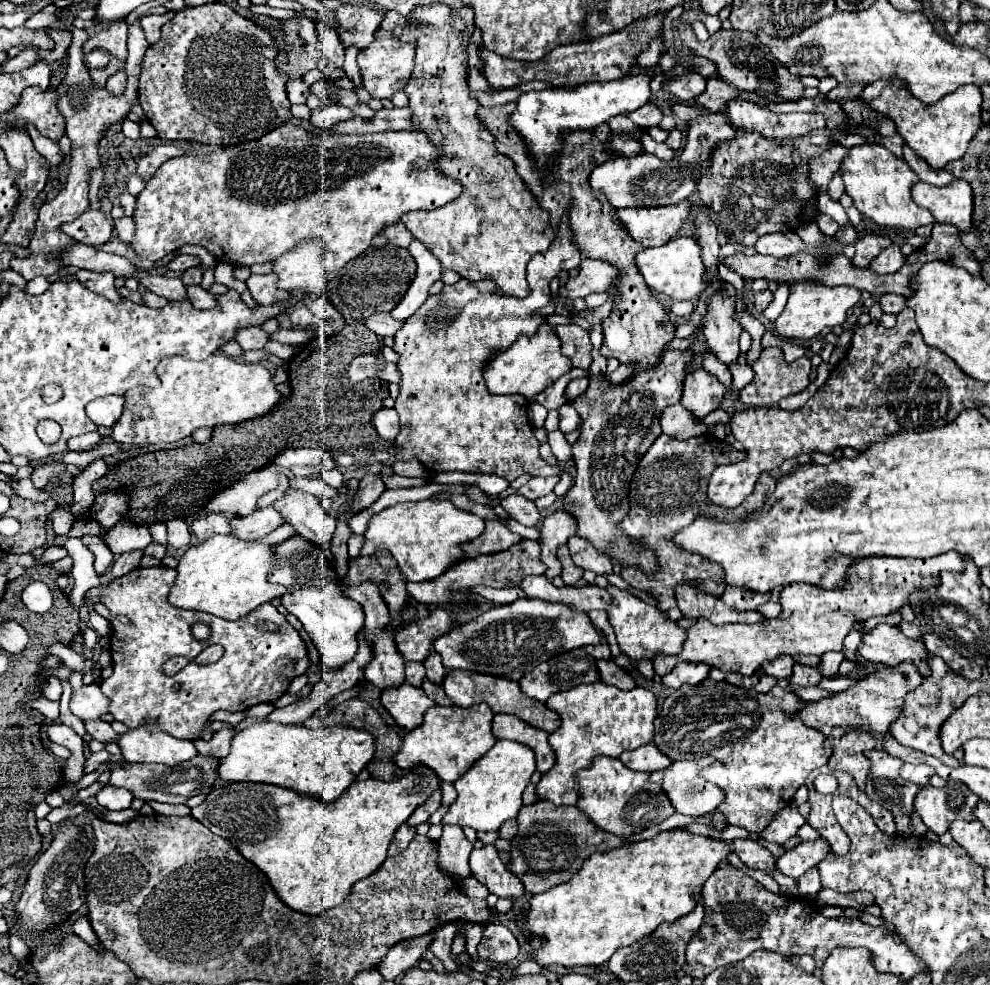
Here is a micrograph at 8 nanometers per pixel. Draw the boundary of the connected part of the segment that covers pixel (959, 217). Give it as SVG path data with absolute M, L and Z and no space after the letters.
M954 180L942 188L916 182L916 186L912 186L912 200L930 210L940 224L952 224L964 232L972 228L974 194L964 180Z

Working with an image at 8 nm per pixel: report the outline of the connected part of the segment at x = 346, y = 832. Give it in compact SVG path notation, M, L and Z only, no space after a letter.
M416 764L398 780L352 782L338 800L326 804L284 786L232 782L214 788L200 806L192 808L192 816L234 842L238 852L268 876L286 906L316 916L338 906L356 880L382 866L394 832L440 784L434 770Z

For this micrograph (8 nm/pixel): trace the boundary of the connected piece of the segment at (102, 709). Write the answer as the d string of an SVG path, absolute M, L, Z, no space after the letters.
M98 684L84 686L82 690L72 694L70 710L72 710L72 714L76 714L82 720L102 718L104 714L108 714L108 708L110 708L110 698L106 698L102 694Z

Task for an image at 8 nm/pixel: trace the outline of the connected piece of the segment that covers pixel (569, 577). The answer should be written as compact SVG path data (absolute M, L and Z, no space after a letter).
M560 546L558 558L560 558L560 562L562 562L562 574L560 574L560 578L562 578L568 586L576 584L576 582L582 578L582 572L584 572L584 570L580 570L580 568L570 560L570 554L568 554L568 548L566 548L566 546Z

